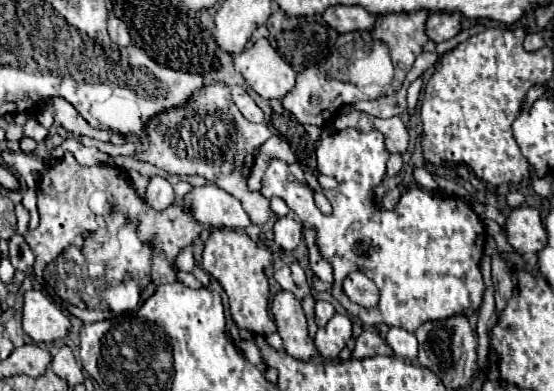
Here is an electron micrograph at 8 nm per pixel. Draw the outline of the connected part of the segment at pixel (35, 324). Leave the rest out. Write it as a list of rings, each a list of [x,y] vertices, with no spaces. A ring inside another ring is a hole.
[[[29,290],[23,296],[23,330],[37,342],[49,344],[65,338],[69,332],[69,318],[61,308],[41,290]]]

